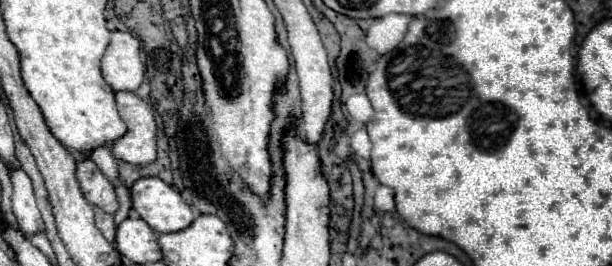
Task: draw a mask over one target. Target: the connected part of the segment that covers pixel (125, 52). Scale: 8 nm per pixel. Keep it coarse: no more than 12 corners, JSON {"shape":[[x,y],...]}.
{"shape":[[112,31],[102,75],[114,91],[144,79],[140,39]]}

